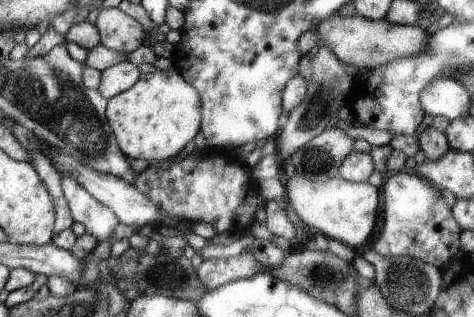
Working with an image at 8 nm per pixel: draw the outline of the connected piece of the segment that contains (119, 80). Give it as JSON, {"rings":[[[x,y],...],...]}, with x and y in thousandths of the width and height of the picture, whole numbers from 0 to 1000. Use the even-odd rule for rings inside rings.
{"rings":[[[274,192],[234,208],[213,227],[213,271],[207,290],[226,315],[272,284],[297,252],[302,230],[293,208]]]}

